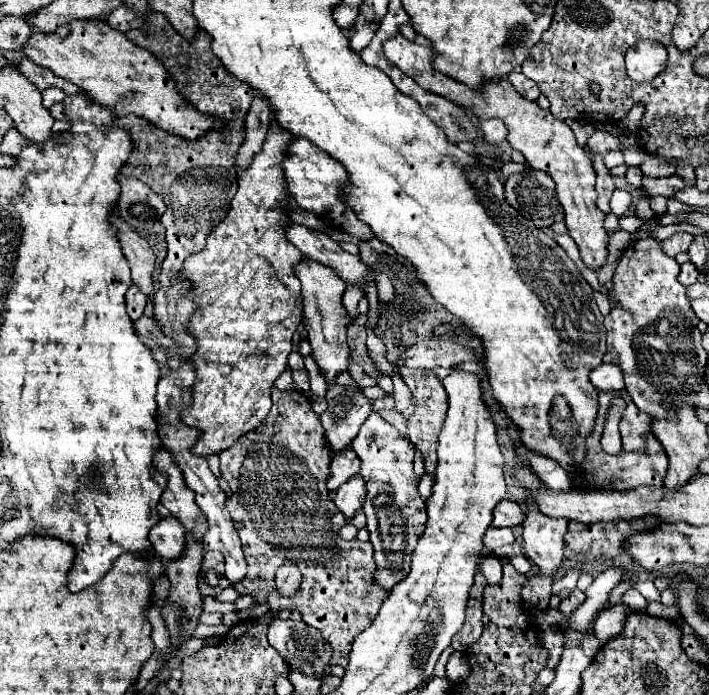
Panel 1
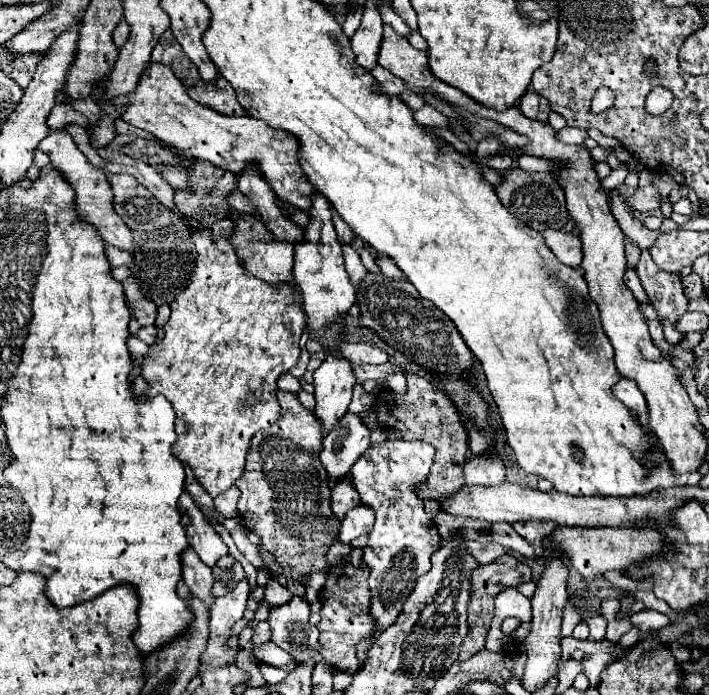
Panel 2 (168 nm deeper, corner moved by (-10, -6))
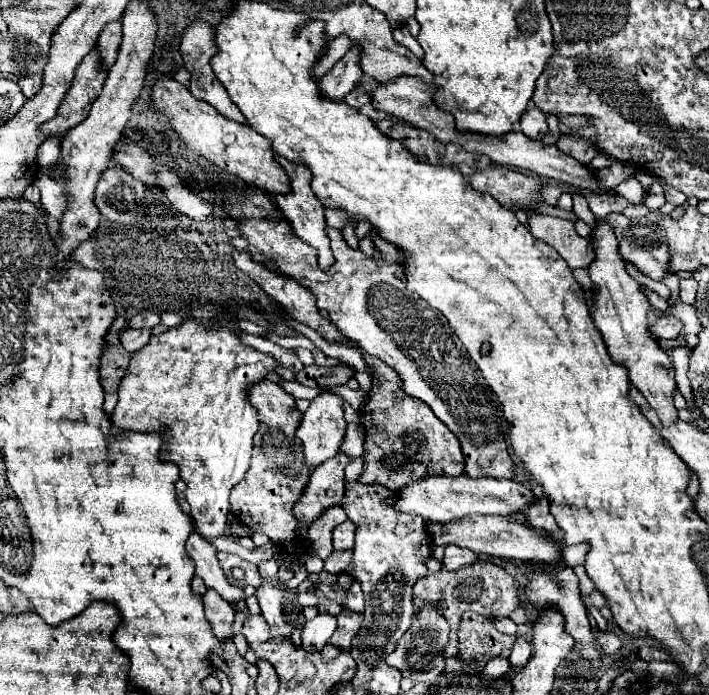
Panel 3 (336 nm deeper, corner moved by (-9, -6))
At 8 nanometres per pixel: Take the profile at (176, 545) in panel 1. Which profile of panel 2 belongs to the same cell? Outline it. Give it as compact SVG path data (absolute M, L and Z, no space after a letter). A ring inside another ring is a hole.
M186 548L182 552L182 580L192 590L194 596L198 596L206 604L210 604L210 600L212 600L210 588L214 582L212 570L208 566L204 566L204 562L200 562L200 558L196 558L192 548Z

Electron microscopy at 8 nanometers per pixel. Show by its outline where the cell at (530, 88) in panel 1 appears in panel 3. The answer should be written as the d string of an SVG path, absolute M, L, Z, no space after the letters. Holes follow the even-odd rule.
M529 108L523 116L521 116L521 132L531 138L531 140L541 140L547 134L547 122L545 122L545 114L539 108Z

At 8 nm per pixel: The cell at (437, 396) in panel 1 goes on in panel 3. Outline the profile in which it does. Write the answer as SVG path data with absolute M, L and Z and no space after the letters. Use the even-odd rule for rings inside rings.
M363 354L363 360L371 370L373 386L367 396L367 402L359 410L359 420L365 428L365 466L359 476L359 482L381 484L397 492L399 486L407 482L399 482L399 470L387 470L387 466L383 466L383 454L399 454L399 452L407 454L409 458L415 458L415 464L425 466L421 468L421 474L417 474L417 468L413 468L409 480L417 480L427 474L443 474L443 476L463 474L465 460L461 454L461 444L455 438L455 434L429 410L425 402L411 398L401 390L401 382L399 378L393 378L391 366L369 354Z

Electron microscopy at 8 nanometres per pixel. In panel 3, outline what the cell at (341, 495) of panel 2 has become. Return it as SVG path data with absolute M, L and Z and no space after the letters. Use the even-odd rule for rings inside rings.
M333 506L331 510L325 510L319 520L315 520L307 532L307 546L305 548L309 554L319 556L319 558L327 558L333 552L333 544L331 544L331 534L333 528L341 522L347 520L347 514L343 514L343 508L339 510L339 506Z

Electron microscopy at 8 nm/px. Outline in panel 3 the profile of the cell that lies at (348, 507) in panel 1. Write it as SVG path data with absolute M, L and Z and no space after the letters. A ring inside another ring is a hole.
M349 520L339 524L333 530L333 548L335 550L351 550L355 542L355 524L351 524Z

